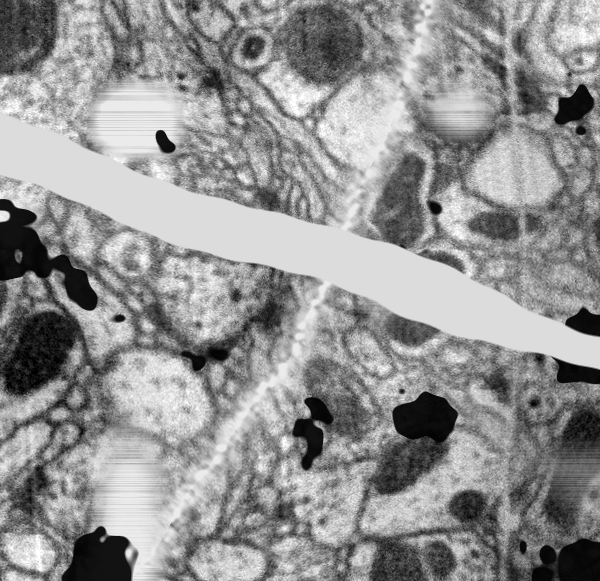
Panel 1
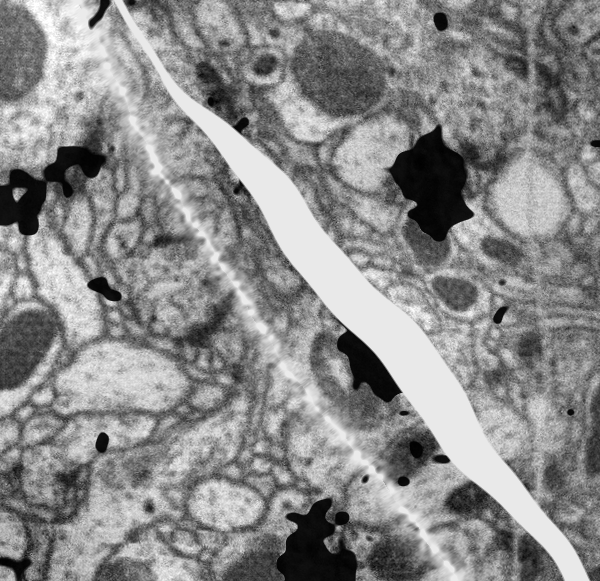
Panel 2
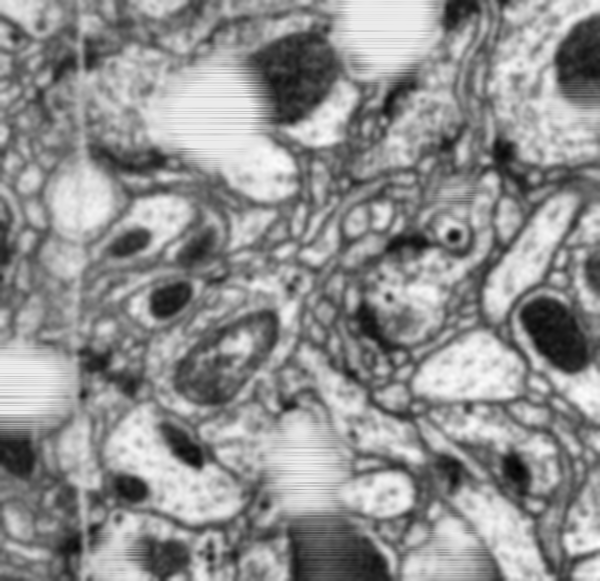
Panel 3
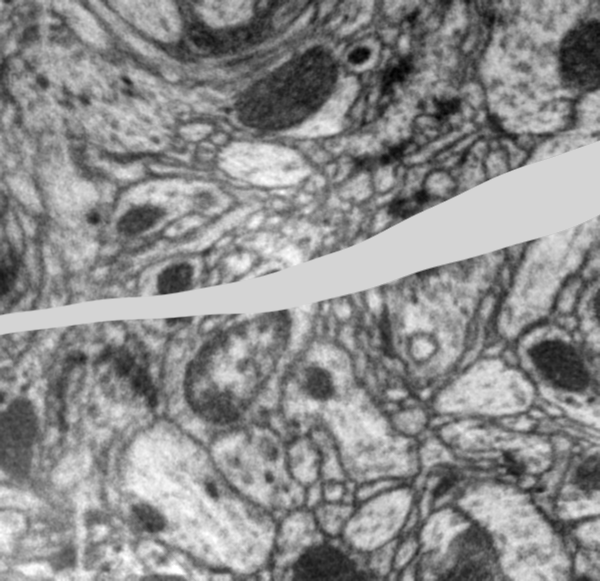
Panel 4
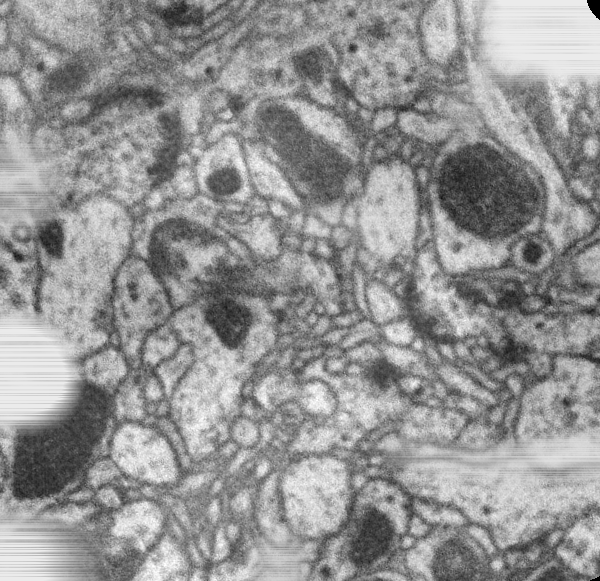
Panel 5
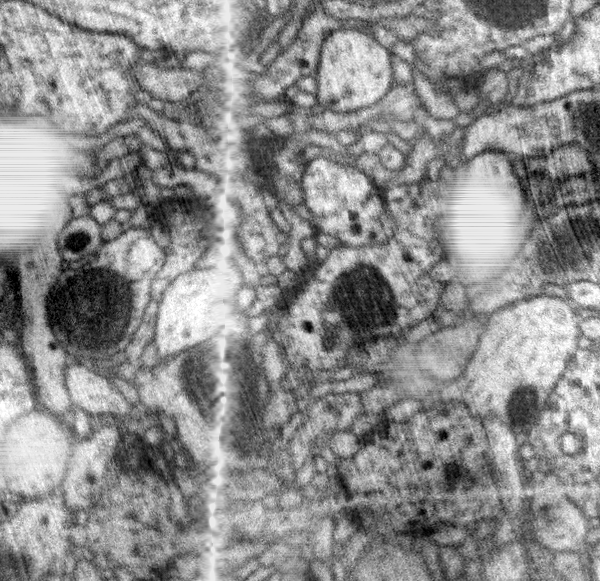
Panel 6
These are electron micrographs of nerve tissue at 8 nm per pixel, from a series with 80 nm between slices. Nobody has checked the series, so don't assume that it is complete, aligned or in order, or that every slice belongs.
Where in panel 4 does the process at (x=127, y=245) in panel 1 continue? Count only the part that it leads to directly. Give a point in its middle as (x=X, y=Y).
(x=437, y=184)

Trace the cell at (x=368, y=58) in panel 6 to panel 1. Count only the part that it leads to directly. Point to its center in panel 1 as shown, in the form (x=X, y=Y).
(x=146, y=390)

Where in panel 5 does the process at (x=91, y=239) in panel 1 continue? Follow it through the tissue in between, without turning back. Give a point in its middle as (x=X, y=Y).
(x=478, y=436)

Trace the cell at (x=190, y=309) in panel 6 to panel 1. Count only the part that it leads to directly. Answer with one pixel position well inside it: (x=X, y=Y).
(x=353, y=126)

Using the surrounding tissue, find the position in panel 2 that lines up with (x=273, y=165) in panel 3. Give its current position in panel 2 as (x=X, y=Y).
(x=355, y=157)

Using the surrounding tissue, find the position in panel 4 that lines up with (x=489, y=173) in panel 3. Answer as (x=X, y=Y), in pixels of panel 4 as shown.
(x=480, y=139)

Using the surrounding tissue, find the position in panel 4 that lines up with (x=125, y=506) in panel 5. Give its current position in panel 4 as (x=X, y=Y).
(x=423, y=538)

